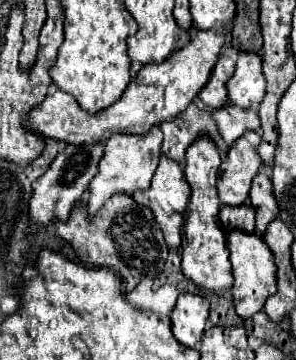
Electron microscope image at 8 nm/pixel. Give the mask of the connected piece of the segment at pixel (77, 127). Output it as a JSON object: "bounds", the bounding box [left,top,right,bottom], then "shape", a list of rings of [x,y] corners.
{"bounds":[27,29,225,145],"shape":[[[221,29],[197,31],[183,49],[179,49],[177,53],[173,53],[173,57],[169,57],[169,61],[141,67],[137,77],[127,85],[121,99],[97,113],[83,111],[73,95],[55,91],[47,95],[45,101],[29,113],[27,127],[41,133],[43,137],[53,137],[57,141],[73,145],[105,143],[115,133],[147,133],[157,123],[171,121],[173,117],[177,117],[177,113],[187,109],[193,97],[207,83],[209,73],[219,57],[221,45],[225,43],[223,39],[225,33],[221,33]]]}

